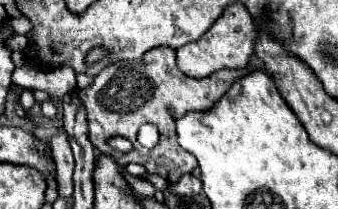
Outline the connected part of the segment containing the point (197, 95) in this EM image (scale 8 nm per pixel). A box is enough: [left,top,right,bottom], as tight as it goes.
[79,47,263,183]

